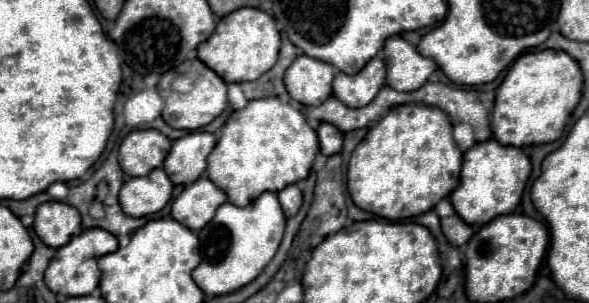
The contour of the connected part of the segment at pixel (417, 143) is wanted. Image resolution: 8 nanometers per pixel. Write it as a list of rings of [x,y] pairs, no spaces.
[[[429,105],[393,107],[355,147],[349,161],[349,195],[357,207],[389,221],[421,215],[459,185],[461,157],[445,111]]]

